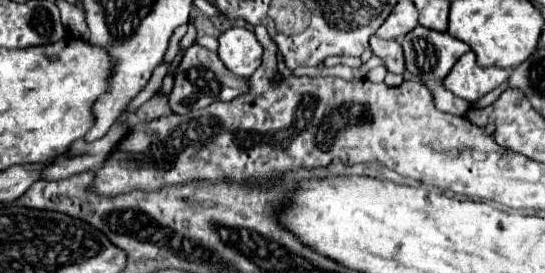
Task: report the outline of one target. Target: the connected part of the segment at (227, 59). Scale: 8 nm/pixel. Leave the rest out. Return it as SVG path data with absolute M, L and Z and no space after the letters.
M229 28L219 34L219 58L237 76L249 78L259 66L263 56L263 46L255 38L253 30Z

